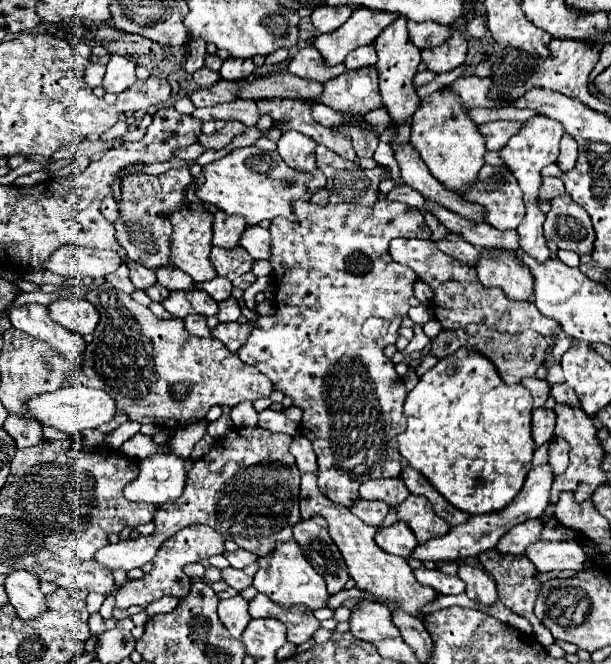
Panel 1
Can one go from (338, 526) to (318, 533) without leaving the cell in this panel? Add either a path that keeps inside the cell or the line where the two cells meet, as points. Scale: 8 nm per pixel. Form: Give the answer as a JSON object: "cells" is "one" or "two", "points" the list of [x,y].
{"cells":"two","points":[[303,520],[313,519],[317,516],[326,520],[330,537],[338,546],[342,557],[344,557],[345,566],[347,566],[351,578]]}

